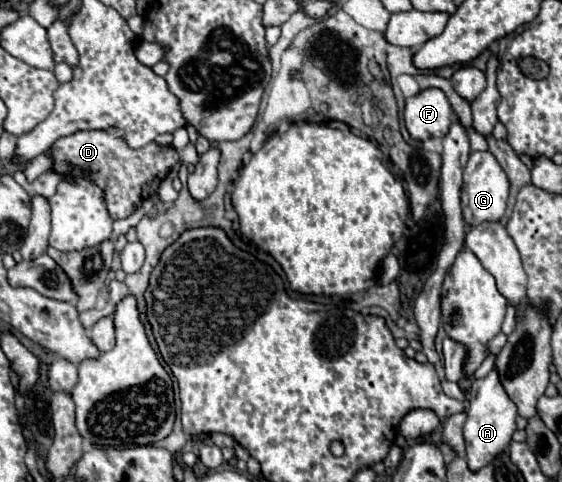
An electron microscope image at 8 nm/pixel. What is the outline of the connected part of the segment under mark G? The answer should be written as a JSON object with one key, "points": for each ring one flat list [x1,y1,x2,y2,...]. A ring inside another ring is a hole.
{"points":[[471,152,469,162,463,170,463,190,461,190,461,206,463,220,469,226,477,226,481,222,499,222,505,214,509,196,509,180,501,170,499,162,489,152]]}

